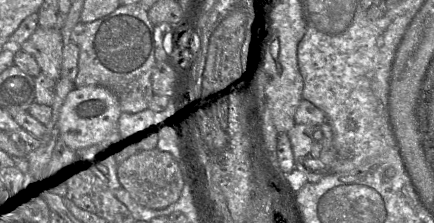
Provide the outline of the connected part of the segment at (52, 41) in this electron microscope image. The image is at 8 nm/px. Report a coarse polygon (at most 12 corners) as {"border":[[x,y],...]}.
{"border":[[38,27],[20,45],[44,75],[61,77],[61,30]]}

